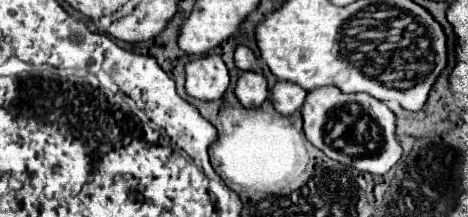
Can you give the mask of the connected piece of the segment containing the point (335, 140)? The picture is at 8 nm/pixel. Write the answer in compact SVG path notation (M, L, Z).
M338 87L312 89L302 105L304 133L326 157L372 175L388 173L400 159L402 147L396 139L396 115L366 93L342 93Z

